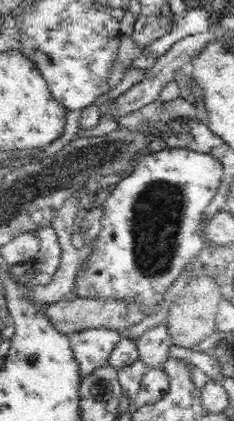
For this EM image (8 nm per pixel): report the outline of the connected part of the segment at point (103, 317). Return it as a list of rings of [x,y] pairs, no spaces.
[[[70,297],[46,306],[58,331],[65,334],[88,328],[110,328],[124,334],[134,322],[141,319],[132,304],[114,300]]]

